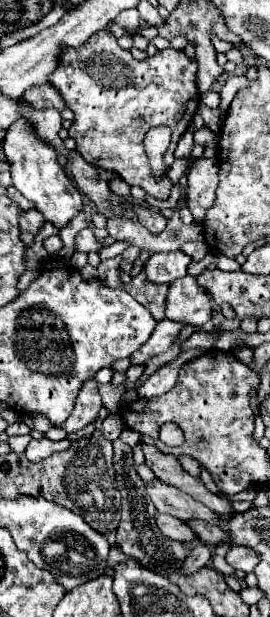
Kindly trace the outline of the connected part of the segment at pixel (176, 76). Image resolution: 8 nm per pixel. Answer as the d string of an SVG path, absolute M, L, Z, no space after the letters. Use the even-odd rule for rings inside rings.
M106 26L104 30L98 30L86 46L64 48L60 52L58 68L50 74L50 84L74 112L74 122L68 132L70 138L76 140L76 150L82 158L96 168L118 174L130 186L144 188L150 196L166 200L172 182L168 176L160 180L152 176L142 142L150 128L170 126L172 144L166 152L166 160L172 162L174 148L188 130L200 104L196 72L198 62L174 48L166 48L144 62L136 60L128 50L118 46L116 36Z

